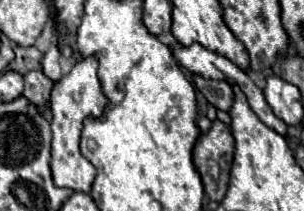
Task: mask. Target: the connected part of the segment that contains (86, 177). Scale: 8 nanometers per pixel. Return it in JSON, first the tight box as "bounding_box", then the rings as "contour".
{"bounding_box":[51,56,107,194],"contour":[[[75,56],[75,64],[69,74],[61,76],[51,90],[51,130],[53,130],[53,148],[51,148],[51,174],[53,182],[59,188],[71,188],[73,192],[89,194],[95,180],[95,168],[81,156],[79,143],[84,118],[93,116],[99,118],[107,108],[107,96],[101,90],[101,82],[97,78],[97,60],[95,56]]]}

